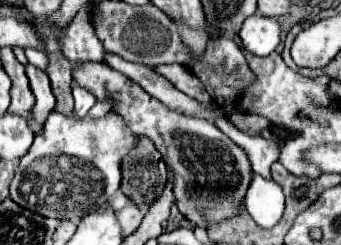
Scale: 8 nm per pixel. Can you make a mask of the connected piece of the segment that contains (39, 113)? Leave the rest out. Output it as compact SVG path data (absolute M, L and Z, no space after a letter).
M27 65L25 67L27 71L27 77L31 81L31 89L33 89L33 95L37 99L35 107L33 107L33 121L31 121L31 129L33 133L39 133L47 115L53 111L55 107L55 97L53 97L53 91L51 91L51 83L49 83L49 77L45 71L37 69L35 65Z

